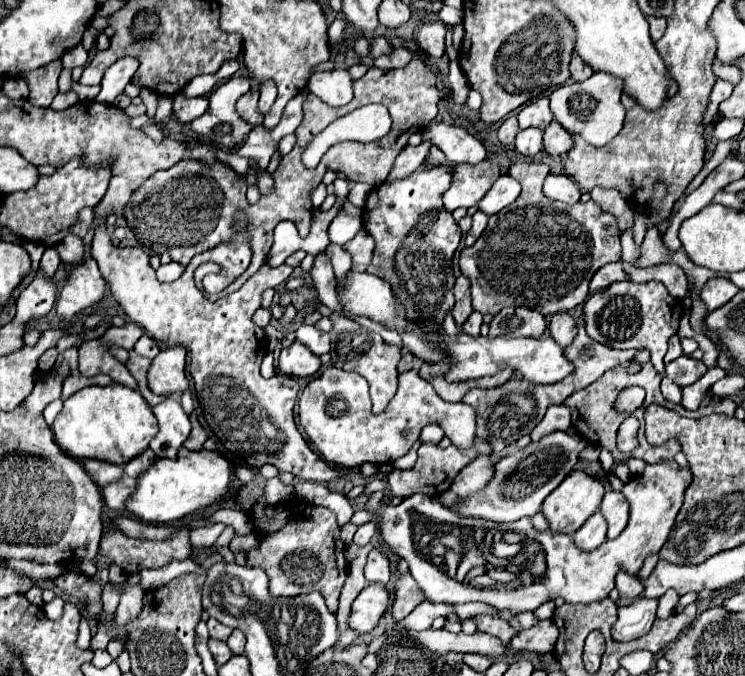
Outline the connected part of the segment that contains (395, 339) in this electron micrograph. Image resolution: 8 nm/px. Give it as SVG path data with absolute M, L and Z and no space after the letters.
M373 322L373 326L375 326L375 330L381 334L381 338L383 338L387 344L395 344L395 346L399 346L399 348L401 348L401 338L399 338L399 334L397 334L397 332L385 330L385 328L381 328L381 324L375 324L375 322Z

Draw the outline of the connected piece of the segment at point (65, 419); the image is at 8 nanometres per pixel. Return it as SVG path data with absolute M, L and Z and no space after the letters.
M123 384L85 386L63 400L63 408L53 422L57 444L75 460L107 460L123 464L141 454L157 434L157 420L151 406L137 390Z

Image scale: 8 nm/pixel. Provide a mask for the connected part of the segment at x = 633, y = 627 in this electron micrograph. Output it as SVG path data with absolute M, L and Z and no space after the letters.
M637 598L629 606L621 606L617 610L617 622L613 624L611 636L617 642L629 642L639 636L645 636L655 620L657 600Z

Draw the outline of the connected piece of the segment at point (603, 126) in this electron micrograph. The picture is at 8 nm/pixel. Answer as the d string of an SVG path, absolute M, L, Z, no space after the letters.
M595 72L585 82L563 84L551 92L551 112L555 120L571 134L581 134L593 146L605 146L623 126L625 108L621 104L619 80L609 76L609 72Z

